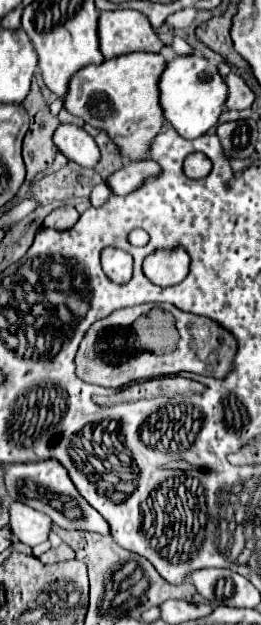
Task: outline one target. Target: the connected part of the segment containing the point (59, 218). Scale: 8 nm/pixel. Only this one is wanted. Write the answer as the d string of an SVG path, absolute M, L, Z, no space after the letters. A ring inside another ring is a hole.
M62 205L58 209L54 209L46 219L44 219L44 227L52 227L58 231L64 231L68 227L74 227L78 221L80 213L72 207L72 205Z

